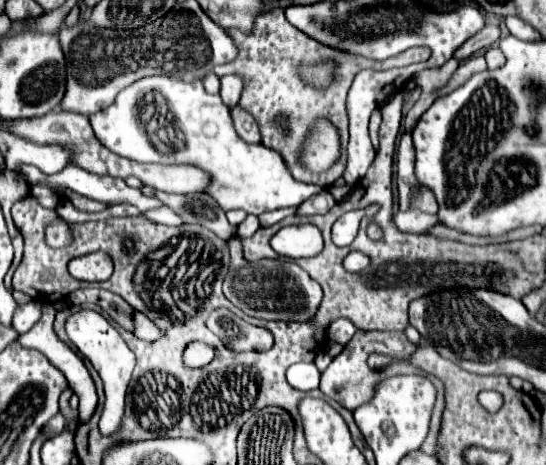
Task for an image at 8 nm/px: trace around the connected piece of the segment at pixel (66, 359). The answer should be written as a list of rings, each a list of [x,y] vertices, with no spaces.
[[[44,303],[40,320],[34,325],[34,329],[30,329],[28,333],[24,333],[24,335],[18,337],[18,343],[20,343],[22,347],[32,347],[32,349],[42,351],[42,353],[64,373],[64,377],[68,379],[72,391],[80,397],[80,407],[78,407],[78,411],[80,411],[80,413],[78,413],[80,423],[86,423],[86,421],[92,417],[92,413],[94,413],[94,409],[96,409],[96,403],[98,403],[98,399],[96,399],[96,389],[94,389],[94,383],[92,383],[92,379],[90,379],[88,369],[86,369],[84,363],[78,359],[78,355],[76,355],[74,351],[70,351],[70,347],[56,337],[53,329],[54,315],[56,315],[56,309],[52,307],[52,303]]]

